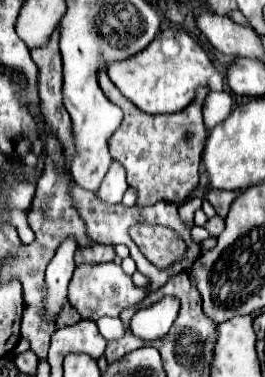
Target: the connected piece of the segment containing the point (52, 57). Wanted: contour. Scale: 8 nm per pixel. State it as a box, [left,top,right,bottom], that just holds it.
[31,28,73,164]

